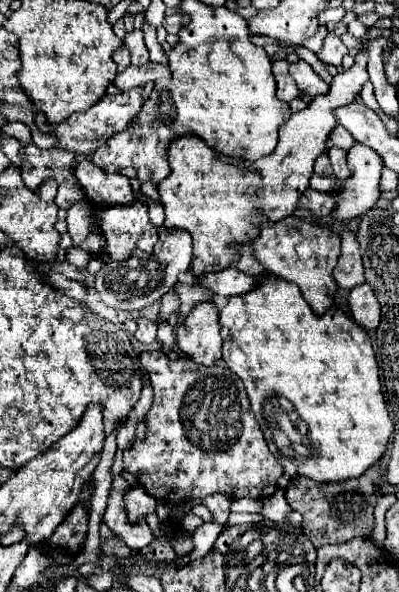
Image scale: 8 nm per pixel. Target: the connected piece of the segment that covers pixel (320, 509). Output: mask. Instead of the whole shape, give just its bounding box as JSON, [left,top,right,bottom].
[285,460,383,548]

